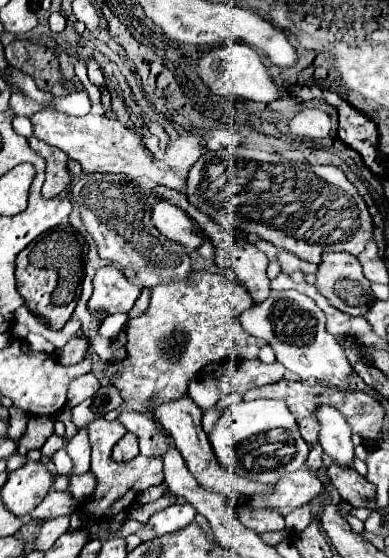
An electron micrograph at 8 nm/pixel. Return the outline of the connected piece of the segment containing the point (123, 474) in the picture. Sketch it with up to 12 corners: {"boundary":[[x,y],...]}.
{"boundary":[[117,419],[89,429],[91,501],[97,521],[131,507],[143,489],[163,483],[161,459],[137,455],[115,463],[111,449],[125,429]]}

